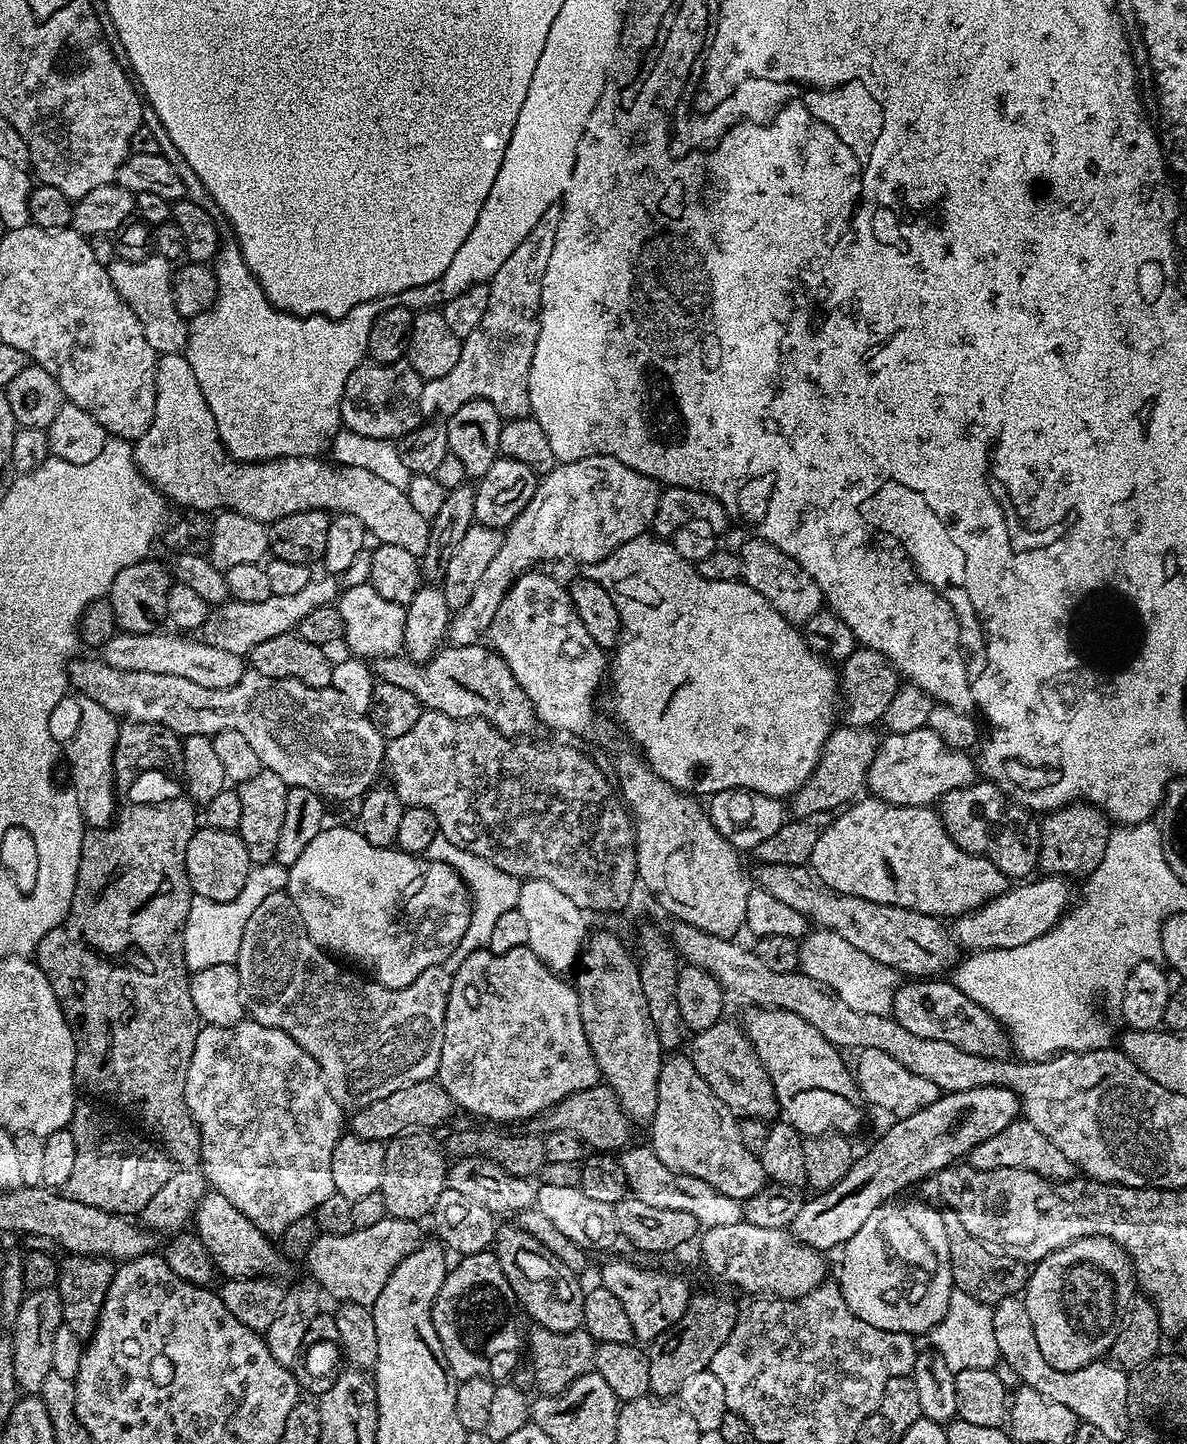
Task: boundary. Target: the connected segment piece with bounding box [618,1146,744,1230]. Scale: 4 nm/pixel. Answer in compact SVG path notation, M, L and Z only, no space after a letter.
M629 1146L619 1153L618 1159L622 1170L626 1170L628 1191L633 1200L646 1202L646 1206L658 1206L662 1210L686 1210L686 1214L694 1214L704 1230L714 1226L734 1226L744 1219L741 1201L714 1190L714 1186L710 1186L710 1182L702 1182L702 1178L694 1178L690 1174L662 1166L651 1146Z

